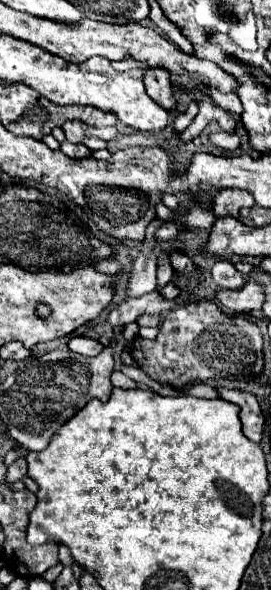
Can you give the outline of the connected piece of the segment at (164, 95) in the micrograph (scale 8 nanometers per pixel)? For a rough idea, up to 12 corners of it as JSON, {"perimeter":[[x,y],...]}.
{"perimeter":[[150,68],[144,74],[146,94],[162,108],[178,106],[170,72]]}

